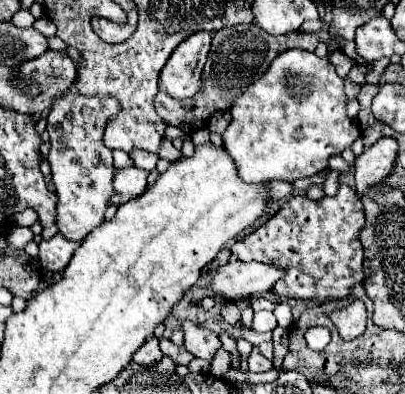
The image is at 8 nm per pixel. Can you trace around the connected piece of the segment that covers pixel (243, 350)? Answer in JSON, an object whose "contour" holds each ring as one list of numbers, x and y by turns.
{"contour":[[241,338,236,340,236,344,237,344,238,351,241,355,240,371,248,372,249,368,248,368,247,360,251,353,253,345,250,342,248,342,247,340,241,339]]}

